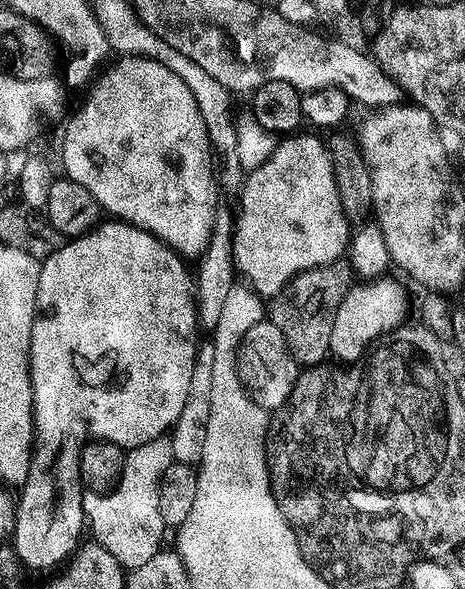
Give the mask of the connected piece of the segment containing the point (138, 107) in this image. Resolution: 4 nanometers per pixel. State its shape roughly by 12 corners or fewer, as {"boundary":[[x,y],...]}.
{"boundary":[[123,56],[62,136],[65,179],[183,258],[219,203],[168,66]]}

